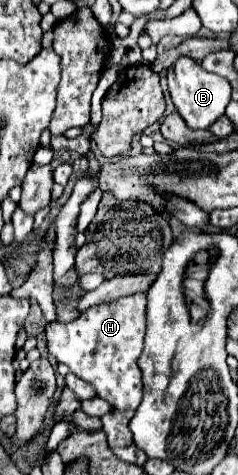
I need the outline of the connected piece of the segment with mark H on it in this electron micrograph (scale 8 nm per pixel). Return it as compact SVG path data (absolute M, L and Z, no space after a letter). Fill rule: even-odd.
M137 294L137 296L117 298L113 302L105 302L99 306L91 306L85 312L81 312L81 316L69 324L61 324L61 322L47 324L45 334L47 334L49 354L53 354L59 362L67 364L73 374L77 374L79 378L89 382L97 390L97 396L107 400L109 404L113 404L117 410L135 410L141 402L141 396L143 396L141 370L137 366L137 360L139 360L141 350L143 350L145 308L147 308L147 296Z

